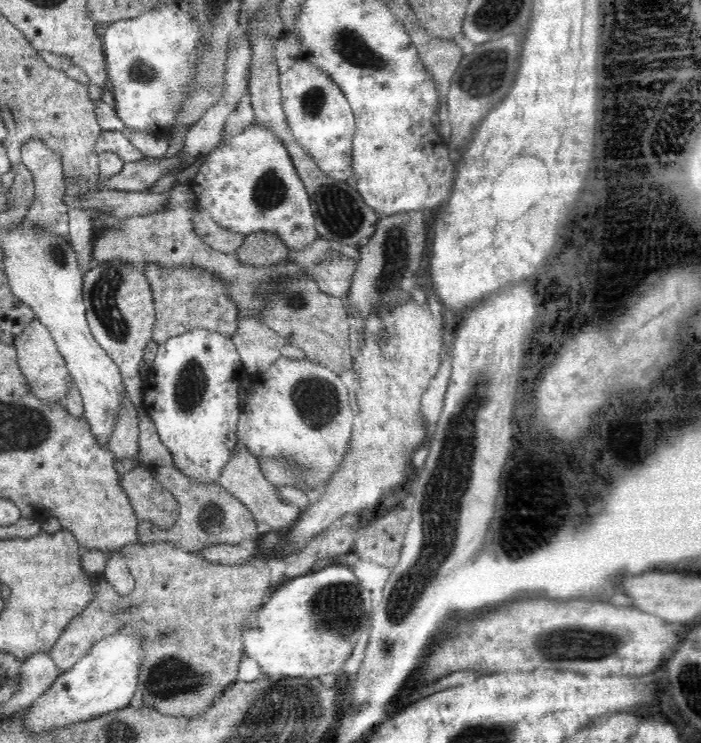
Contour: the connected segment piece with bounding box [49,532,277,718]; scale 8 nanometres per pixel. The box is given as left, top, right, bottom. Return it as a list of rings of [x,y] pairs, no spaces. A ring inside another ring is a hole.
[[[267,532],[266,540],[255,555],[242,566],[223,566],[211,564],[202,555],[195,555],[173,546],[170,542],[156,542],[156,544],[143,544],[137,539],[130,546],[119,550],[128,563],[128,569],[135,578],[134,590],[126,596],[120,596],[111,584],[105,580],[104,573],[108,556],[112,553],[106,550],[84,551],[81,555],[82,567],[91,576],[94,598],[87,605],[84,612],[77,614],[70,624],[62,630],[56,644],[49,655],[56,663],[61,674],[66,674],[102,637],[120,633],[124,627],[138,627],[138,632],[145,637],[142,650],[146,650],[146,658],[142,658],[140,668],[140,682],[138,694],[144,698],[143,706],[154,707],[162,714],[178,717],[195,717],[201,715],[223,692],[226,686],[236,682],[238,676],[238,662],[242,658],[242,633],[247,616],[255,613],[267,595],[270,587],[270,573],[268,562],[276,556],[275,538]],[[192,648],[192,662],[180,662],[188,656]]]

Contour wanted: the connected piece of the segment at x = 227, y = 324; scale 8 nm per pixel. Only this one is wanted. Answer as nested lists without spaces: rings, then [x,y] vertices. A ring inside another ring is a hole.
[[[150,263],[143,267],[143,273],[150,283],[153,294],[156,320],[152,335],[156,343],[162,344],[170,338],[202,328],[220,332],[230,338],[238,330],[238,303],[226,295],[224,281],[208,269],[188,265],[168,268]]]

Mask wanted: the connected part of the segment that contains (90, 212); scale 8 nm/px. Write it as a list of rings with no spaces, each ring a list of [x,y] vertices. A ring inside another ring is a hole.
[[[78,207],[71,208],[68,212],[71,245],[74,247],[83,274],[93,267],[91,236],[94,232],[91,220],[93,217],[98,217],[98,214],[100,214],[98,209]]]

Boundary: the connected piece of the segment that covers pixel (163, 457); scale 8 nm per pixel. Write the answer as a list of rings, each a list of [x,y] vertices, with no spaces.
[[[137,409],[139,422],[139,453],[141,464],[144,466],[172,465],[172,453],[162,442],[153,420],[144,409]]]

